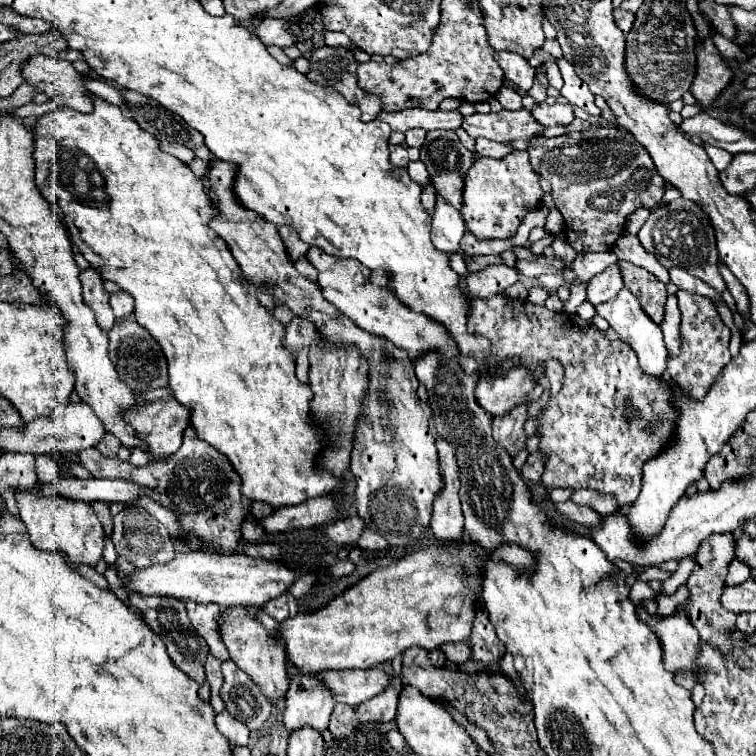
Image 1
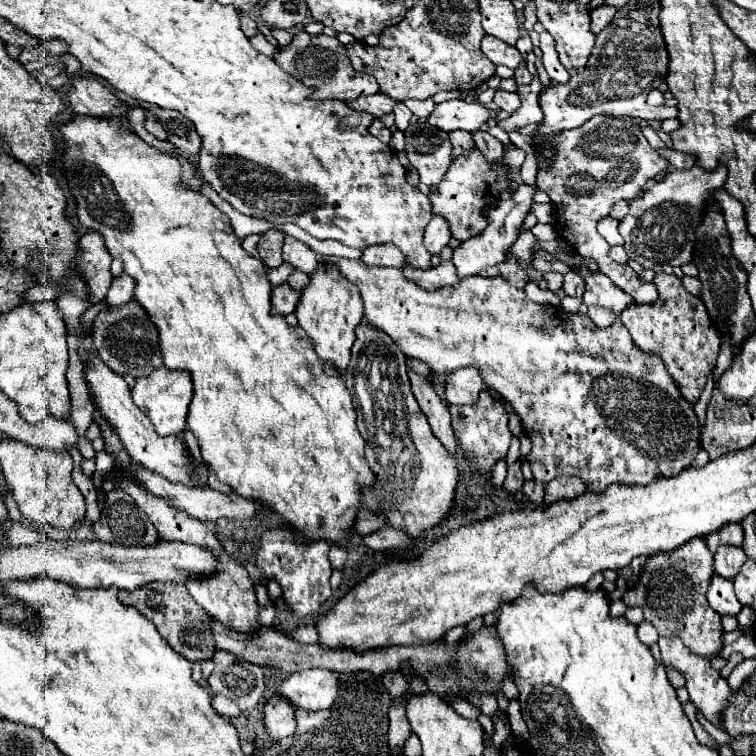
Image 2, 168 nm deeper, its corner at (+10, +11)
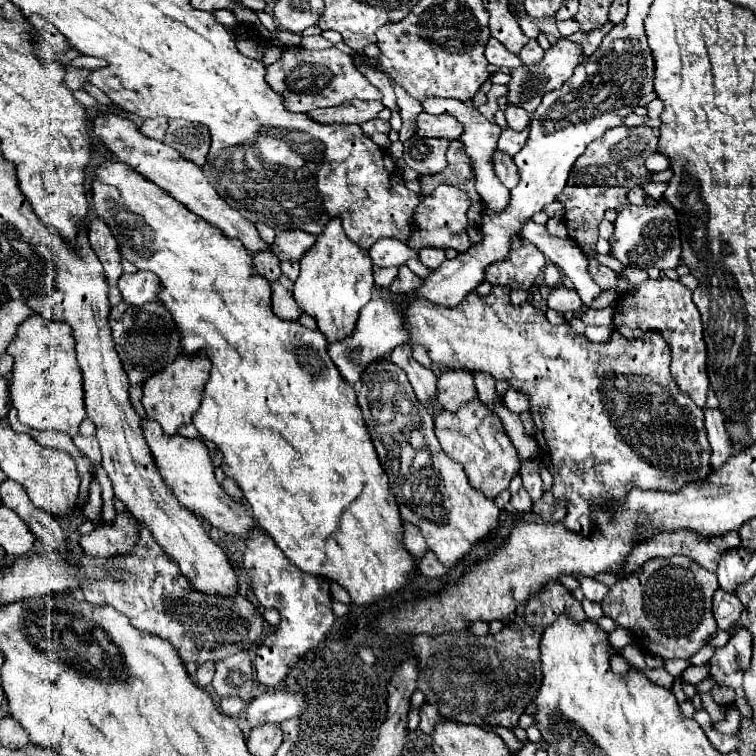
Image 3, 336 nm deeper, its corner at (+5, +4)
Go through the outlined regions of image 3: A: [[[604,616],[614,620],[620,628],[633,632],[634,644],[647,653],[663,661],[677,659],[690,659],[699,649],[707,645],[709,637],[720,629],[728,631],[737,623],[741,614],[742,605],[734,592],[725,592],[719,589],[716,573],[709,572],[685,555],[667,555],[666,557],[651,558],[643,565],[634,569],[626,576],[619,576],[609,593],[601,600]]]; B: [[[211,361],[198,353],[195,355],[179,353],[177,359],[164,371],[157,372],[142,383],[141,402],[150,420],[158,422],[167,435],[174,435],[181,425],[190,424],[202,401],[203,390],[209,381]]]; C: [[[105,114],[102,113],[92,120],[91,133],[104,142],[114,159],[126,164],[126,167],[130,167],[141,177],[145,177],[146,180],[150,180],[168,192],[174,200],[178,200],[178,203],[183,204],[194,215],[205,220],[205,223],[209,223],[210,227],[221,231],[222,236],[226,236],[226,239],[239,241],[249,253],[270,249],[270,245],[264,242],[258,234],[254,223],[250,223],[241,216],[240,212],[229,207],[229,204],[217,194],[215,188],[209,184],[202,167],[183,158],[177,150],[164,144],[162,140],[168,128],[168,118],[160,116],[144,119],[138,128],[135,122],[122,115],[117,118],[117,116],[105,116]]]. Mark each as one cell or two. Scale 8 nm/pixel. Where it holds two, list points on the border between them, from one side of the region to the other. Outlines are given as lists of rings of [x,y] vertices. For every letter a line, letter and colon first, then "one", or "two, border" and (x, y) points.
A: two, border (718, 588), (711, 600), (712, 618), (718, 628)
B: one
C: two, border (138, 128), (146, 137), (161, 141)

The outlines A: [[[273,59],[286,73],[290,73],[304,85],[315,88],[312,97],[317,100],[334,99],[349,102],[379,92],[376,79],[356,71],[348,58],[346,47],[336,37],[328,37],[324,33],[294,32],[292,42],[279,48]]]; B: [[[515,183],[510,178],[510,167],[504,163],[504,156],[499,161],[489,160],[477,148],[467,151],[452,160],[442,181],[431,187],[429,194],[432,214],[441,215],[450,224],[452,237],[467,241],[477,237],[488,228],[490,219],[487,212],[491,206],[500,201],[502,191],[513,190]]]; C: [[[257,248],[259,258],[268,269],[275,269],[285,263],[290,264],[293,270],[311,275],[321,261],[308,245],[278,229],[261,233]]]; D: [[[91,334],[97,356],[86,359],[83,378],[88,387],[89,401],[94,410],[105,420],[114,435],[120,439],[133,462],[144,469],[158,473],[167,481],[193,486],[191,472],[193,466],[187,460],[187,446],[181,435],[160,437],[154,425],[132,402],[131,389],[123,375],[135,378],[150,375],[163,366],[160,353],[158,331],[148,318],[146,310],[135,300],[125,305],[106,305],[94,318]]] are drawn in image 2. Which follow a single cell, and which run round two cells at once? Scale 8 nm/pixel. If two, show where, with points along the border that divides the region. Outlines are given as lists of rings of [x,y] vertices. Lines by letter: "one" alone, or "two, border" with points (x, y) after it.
A: one
B: one
C: two, border (285, 235), (281, 247), (281, 259), (284, 262)
D: two, border (97, 356), (115, 372), (122, 375)

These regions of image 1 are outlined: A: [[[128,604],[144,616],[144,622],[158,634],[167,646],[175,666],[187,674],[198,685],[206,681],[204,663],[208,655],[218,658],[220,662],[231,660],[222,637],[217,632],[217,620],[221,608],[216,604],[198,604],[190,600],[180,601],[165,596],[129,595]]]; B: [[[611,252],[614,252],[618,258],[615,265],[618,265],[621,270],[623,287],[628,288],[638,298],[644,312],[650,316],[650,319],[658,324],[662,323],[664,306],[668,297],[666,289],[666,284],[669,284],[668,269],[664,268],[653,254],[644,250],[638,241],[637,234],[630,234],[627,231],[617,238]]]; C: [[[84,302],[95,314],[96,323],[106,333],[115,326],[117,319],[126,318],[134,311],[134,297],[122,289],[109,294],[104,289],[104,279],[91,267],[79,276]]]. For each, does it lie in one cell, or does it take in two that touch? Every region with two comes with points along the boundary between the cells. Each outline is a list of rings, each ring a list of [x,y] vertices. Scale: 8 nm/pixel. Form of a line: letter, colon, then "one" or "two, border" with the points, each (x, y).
A: two, border (183, 601), (182, 603), (185, 606), (190, 625), (204, 640), (209, 654)
B: two, border (618, 259), (621, 258), (635, 265), (640, 265), (665, 285)
C: two, border (111, 294), (108, 301), (116, 319)

